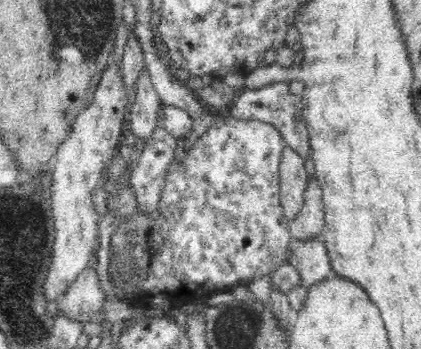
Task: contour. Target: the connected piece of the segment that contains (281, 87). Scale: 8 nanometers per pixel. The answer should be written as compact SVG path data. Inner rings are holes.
M279 82L265 85L263 88L244 89L226 115L243 120L259 120L271 123L281 133L285 144L298 152L303 160L307 160L311 152L307 125L301 113L304 106L301 98L289 91L288 85L287 82Z

